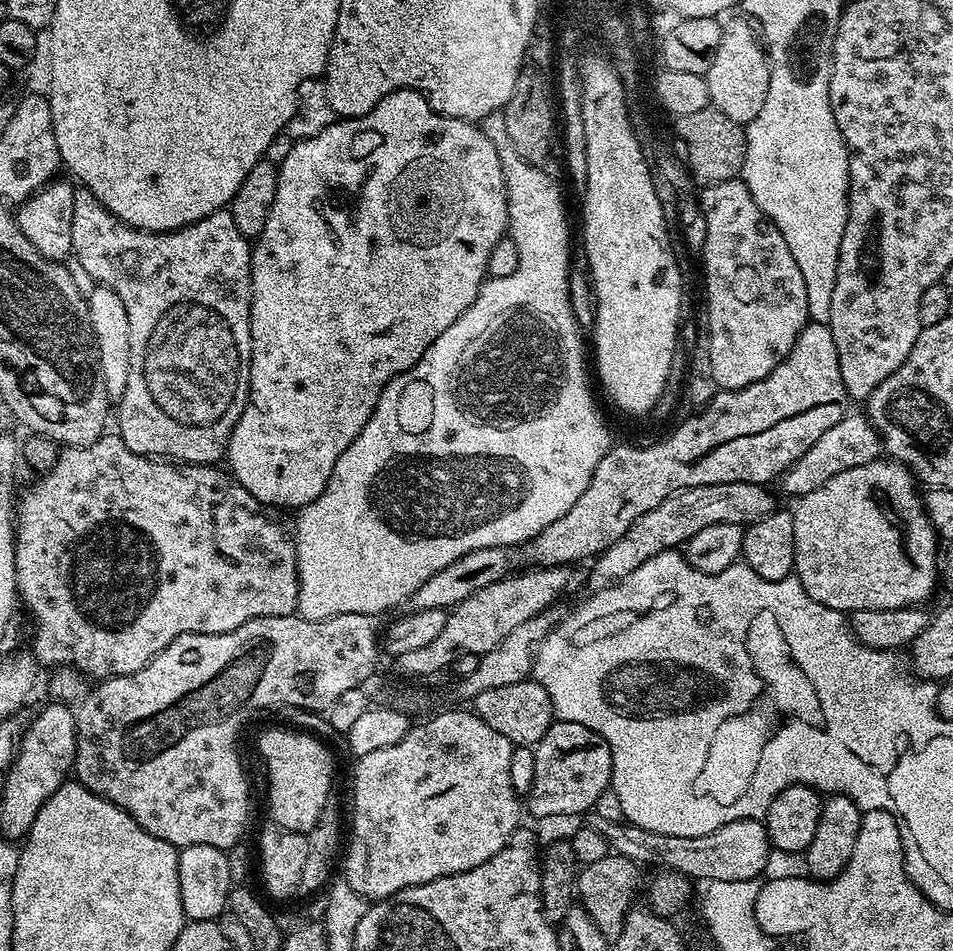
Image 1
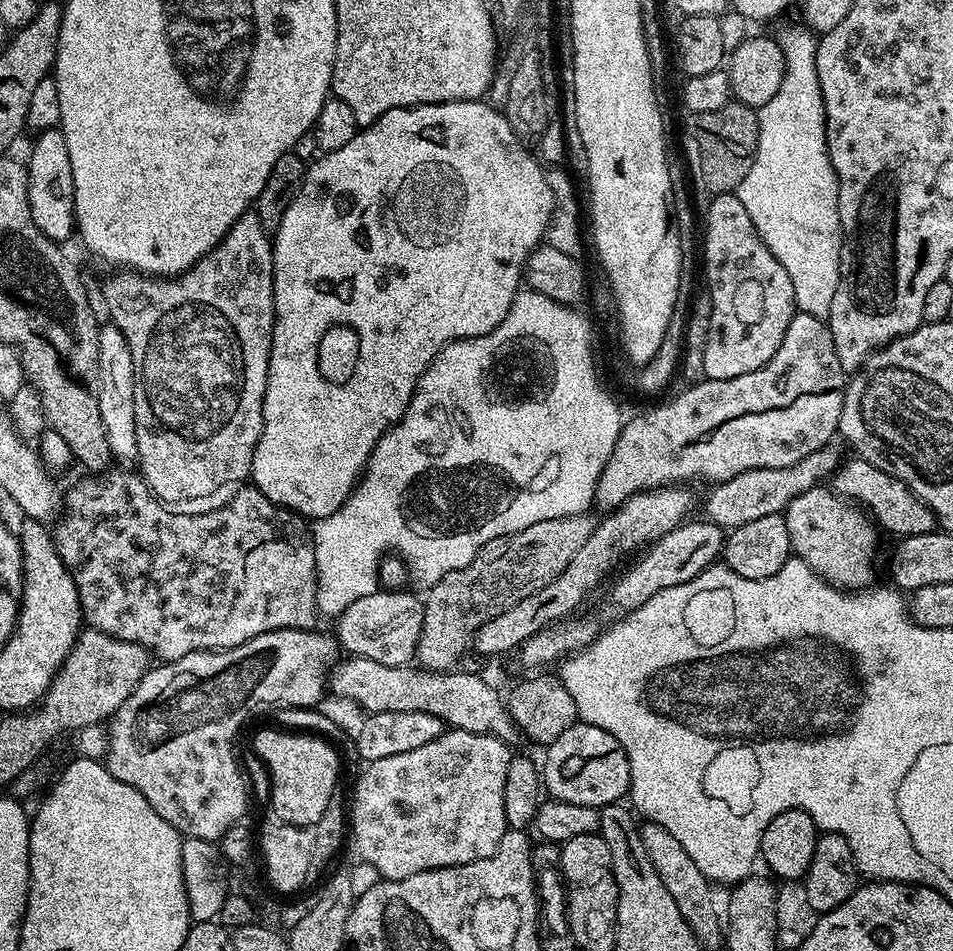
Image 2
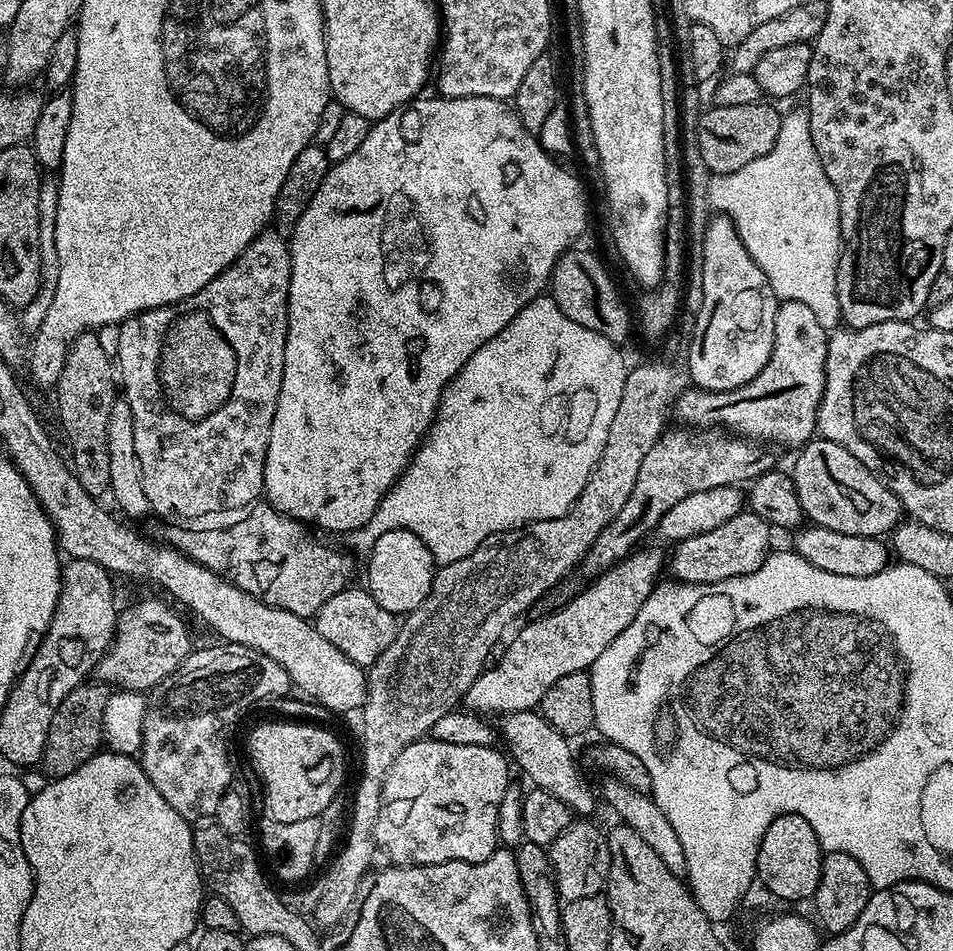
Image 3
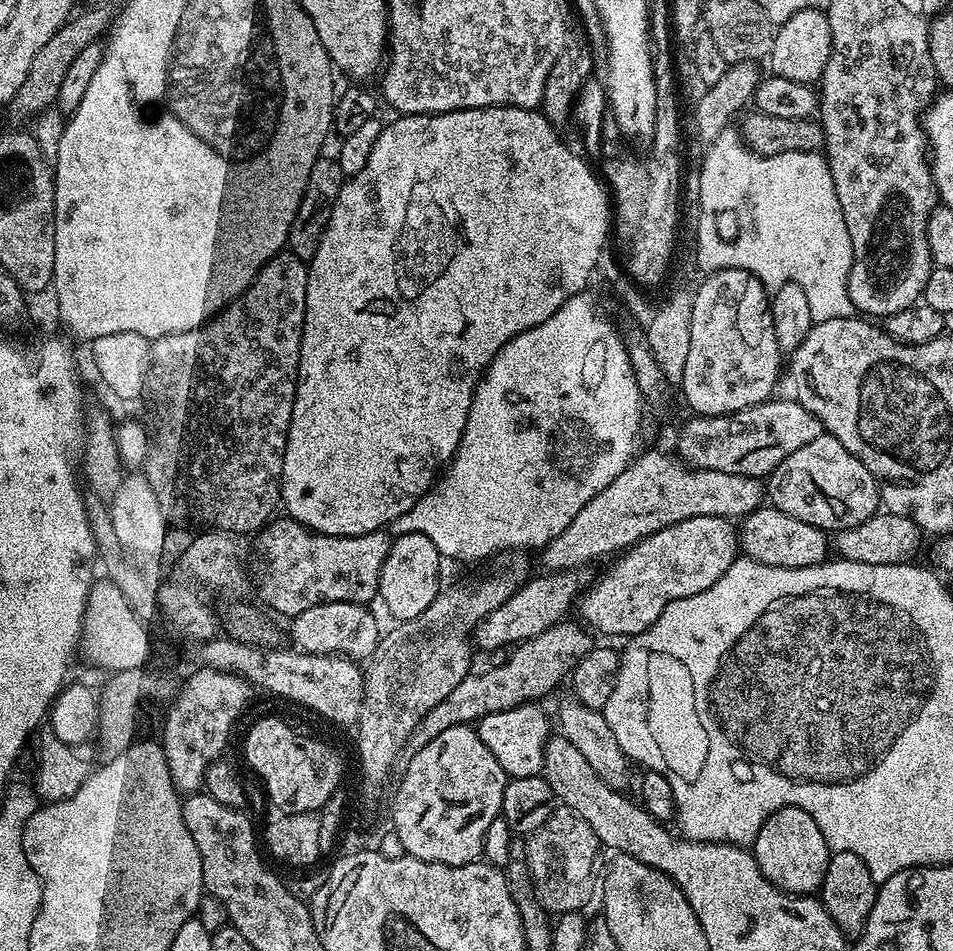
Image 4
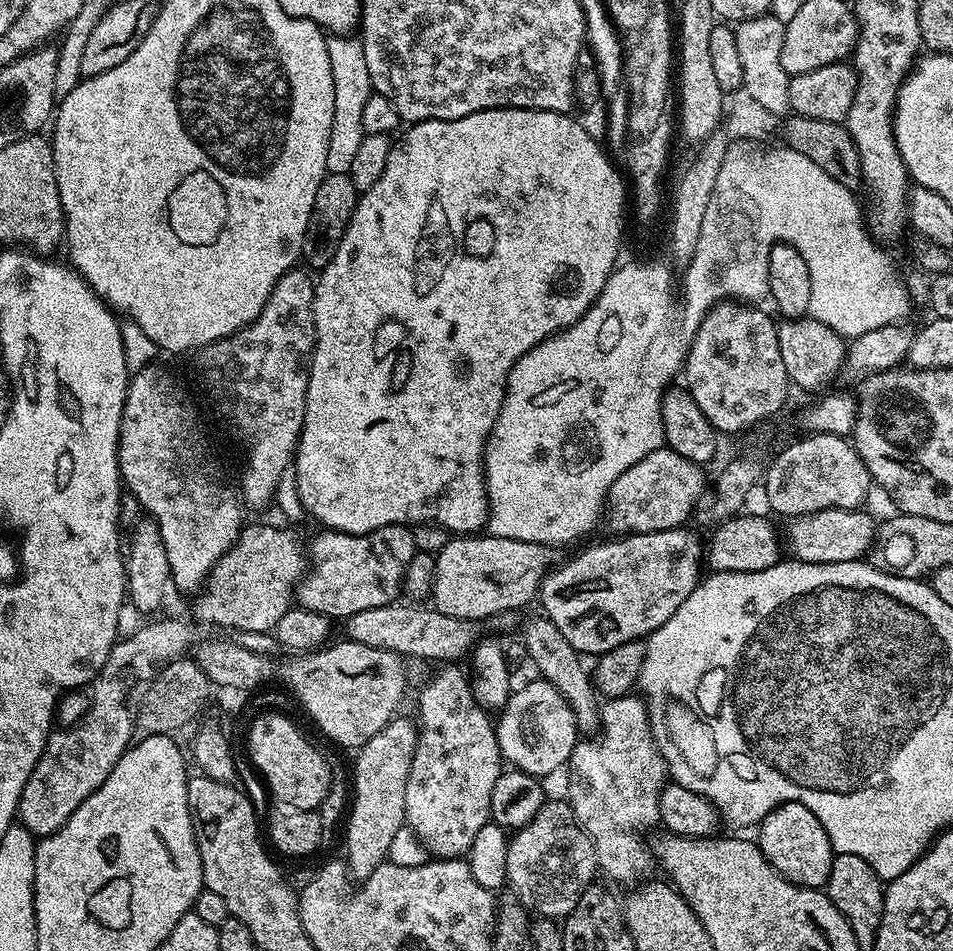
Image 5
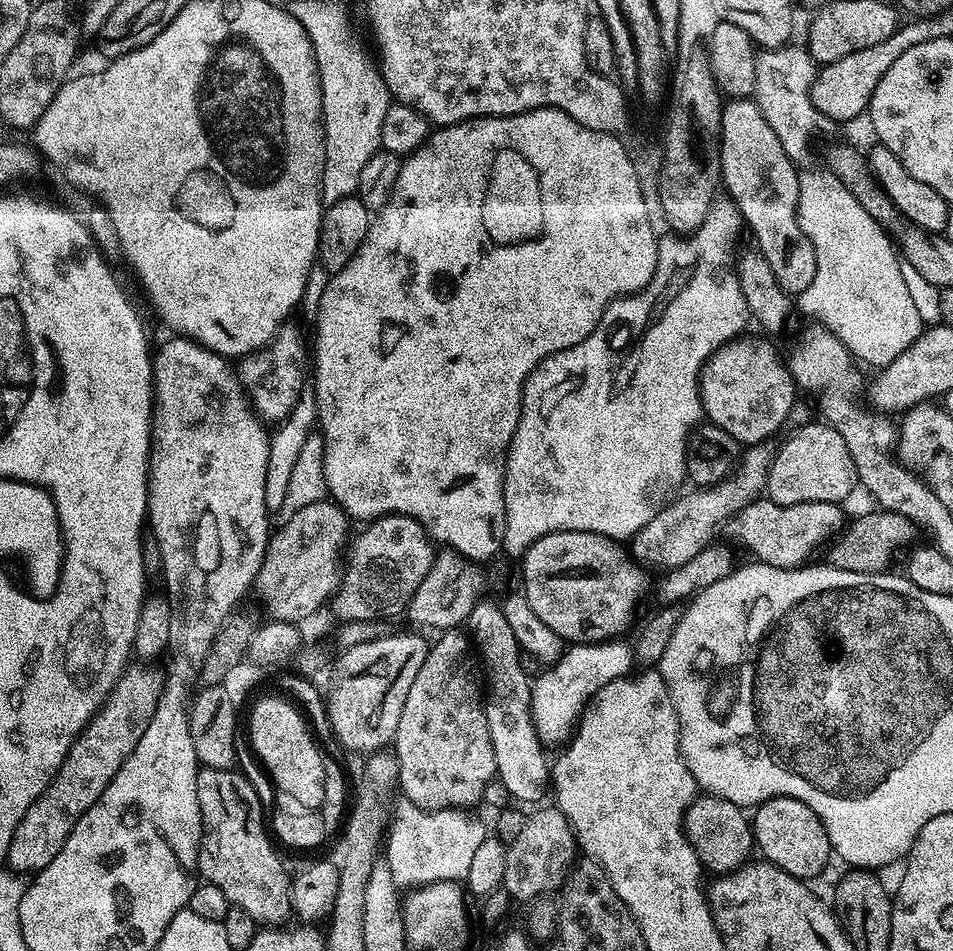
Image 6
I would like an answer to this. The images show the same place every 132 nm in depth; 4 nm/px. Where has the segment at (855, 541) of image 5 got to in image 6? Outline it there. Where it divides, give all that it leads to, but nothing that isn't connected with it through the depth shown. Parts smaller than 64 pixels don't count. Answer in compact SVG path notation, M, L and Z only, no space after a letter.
M761 498L728 521L726 532L745 544L756 555L753 557L758 558L759 563L775 568L798 568L807 565L811 561L808 559L820 547L823 549L844 531L846 519L842 509L840 504L830 502L802 502L794 506L782 506Z

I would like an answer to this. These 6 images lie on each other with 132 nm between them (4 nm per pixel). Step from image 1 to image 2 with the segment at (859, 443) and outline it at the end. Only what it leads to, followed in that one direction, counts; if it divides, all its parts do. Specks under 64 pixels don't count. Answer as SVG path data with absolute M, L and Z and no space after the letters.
M834 446L819 448L806 458L790 467L759 467L757 470L743 471L734 478L719 481L706 500L705 517L725 530L731 530L746 522L766 516L781 515L790 501L798 494L817 487L829 477L842 460L842 455Z

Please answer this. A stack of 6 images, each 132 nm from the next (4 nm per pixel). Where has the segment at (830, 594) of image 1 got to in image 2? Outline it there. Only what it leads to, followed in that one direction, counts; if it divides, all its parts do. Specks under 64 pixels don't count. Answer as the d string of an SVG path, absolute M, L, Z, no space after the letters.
M817 486L798 494L782 515L790 534L792 552L804 560L812 572L845 590L856 590L873 583L872 555L876 552L877 529L863 511L845 502L831 487Z

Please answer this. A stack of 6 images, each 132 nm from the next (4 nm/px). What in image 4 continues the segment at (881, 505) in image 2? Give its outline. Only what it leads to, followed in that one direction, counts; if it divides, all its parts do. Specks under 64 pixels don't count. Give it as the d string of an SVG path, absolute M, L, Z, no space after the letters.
M827 434L814 438L814 442L810 442L810 446L802 446L802 450L794 450L790 458L783 460L770 473L766 480L766 496L771 507L782 510L782 514L790 514L798 518L798 522L806 522L832 534L844 532L866 522L876 515L881 507L880 486L870 474L870 470L866 470L866 466L862 466L862 462L854 458L854 454L850 454L850 450L842 446L842 442L838 442L838 438Z

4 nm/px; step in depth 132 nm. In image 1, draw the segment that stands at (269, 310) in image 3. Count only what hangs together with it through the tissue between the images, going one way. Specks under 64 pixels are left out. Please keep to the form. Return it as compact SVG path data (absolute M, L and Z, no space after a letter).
M80 186L76 188L76 193L74 194L74 218L70 225L70 242L72 243L72 256L74 260L80 263L81 270L84 271L90 279L96 280L92 282L114 290L114 294L118 294L118 298L122 298L122 302L126 306L126 318L130 318L130 378L126 378L126 394L118 401L118 408L120 408L120 429L118 429L118 435L120 439L124 440L126 446L130 450L134 450L134 454L138 454L139 456L151 456L153 458L163 458L168 462L203 464L205 466L212 466L217 462L223 461L226 456L230 434L234 430L238 418L242 418L244 407L248 405L250 362L252 361L252 244L250 243L249 237L244 236L242 230L238 230L238 226L234 226L234 218L232 217L231 211L221 210L215 212L206 218L202 218L198 222L187 224L185 228L177 228L174 232L146 232L139 228L131 228L126 222L122 222L117 216L110 214L110 210L106 210L103 204L98 202L98 198L89 188Z

